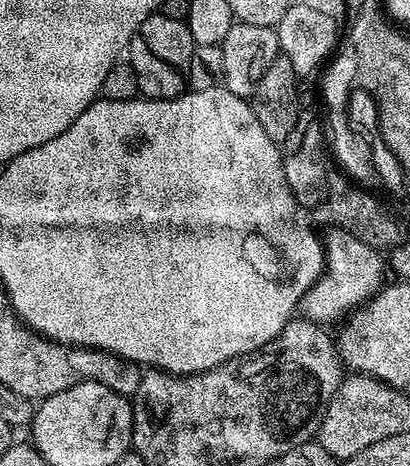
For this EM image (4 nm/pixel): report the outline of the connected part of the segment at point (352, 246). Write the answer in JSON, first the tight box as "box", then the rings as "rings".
{"box":[301,227,385,323],"rings":[[[331,227],[325,233],[325,264],[323,274],[313,283],[311,290],[303,296],[301,313],[308,321],[328,323],[327,321],[342,322],[352,311],[359,308],[363,302],[378,293],[385,284],[385,261],[381,258],[380,250],[370,249],[344,229]]]}

